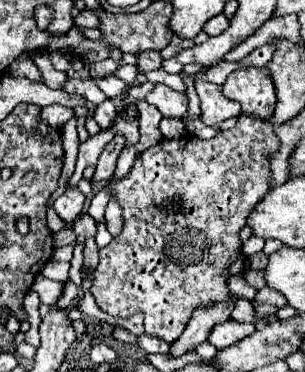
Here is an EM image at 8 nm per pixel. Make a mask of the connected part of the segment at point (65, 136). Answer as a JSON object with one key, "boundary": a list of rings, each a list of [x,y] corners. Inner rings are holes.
{"boundary":[[[79,110],[75,111],[75,117],[69,120],[63,127],[62,130],[62,144],[64,148],[64,160],[61,175],[59,178],[58,188],[51,195],[50,200],[55,201],[58,197],[60,197],[66,189],[66,185],[71,178],[74,170],[75,163],[78,155],[78,147],[79,147],[79,137],[77,132],[77,120],[79,119]]]}

